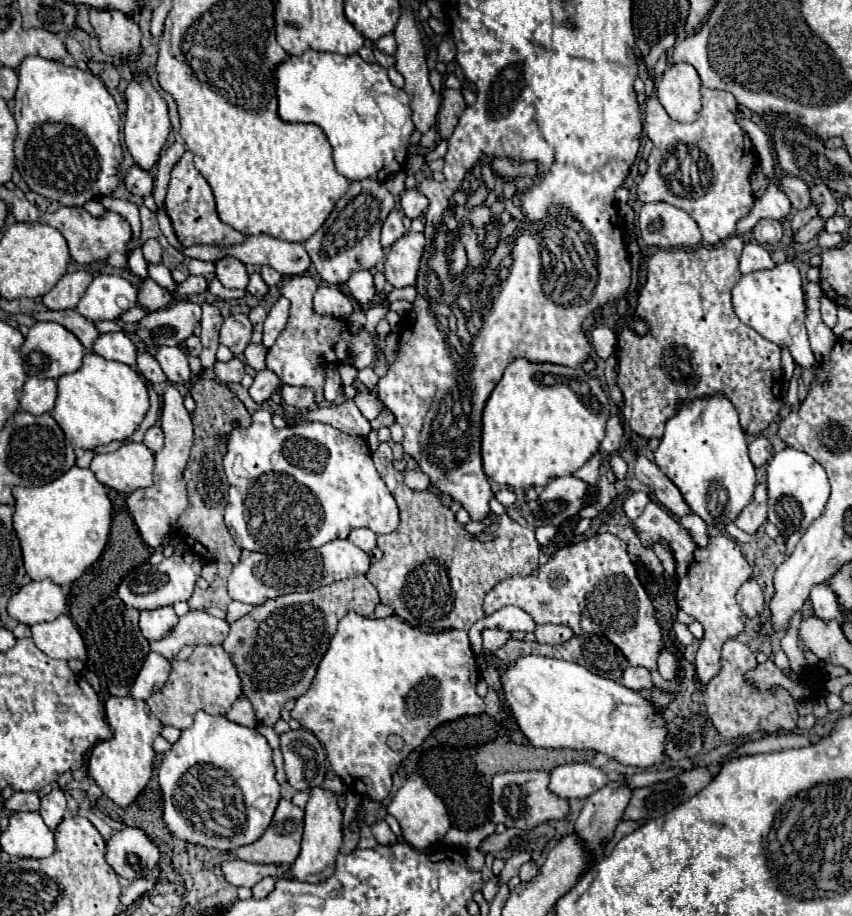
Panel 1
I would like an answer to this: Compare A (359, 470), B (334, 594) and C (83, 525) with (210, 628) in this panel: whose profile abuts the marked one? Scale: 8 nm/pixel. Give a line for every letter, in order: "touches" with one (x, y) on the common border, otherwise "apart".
A: apart
B: touches (227, 635)
C: apart

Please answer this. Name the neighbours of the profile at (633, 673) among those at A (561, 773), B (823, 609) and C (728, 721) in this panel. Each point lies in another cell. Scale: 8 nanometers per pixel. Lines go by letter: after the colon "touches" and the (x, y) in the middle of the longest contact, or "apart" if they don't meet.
A: apart
B: apart
C: apart

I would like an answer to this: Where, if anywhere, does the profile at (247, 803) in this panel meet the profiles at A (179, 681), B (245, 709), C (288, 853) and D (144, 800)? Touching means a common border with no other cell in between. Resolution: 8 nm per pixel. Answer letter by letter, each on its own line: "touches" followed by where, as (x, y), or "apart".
A: touches (205, 712)
B: touches (239, 723)
C: touches (254, 840)
D: touches (162, 807)

